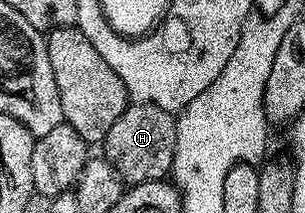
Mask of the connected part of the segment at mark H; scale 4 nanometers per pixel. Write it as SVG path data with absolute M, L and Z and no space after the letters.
M130 103L118 115L118 123L110 127L102 142L103 156L118 171L129 186L165 180L172 172L174 143L176 142L176 117L154 103Z

